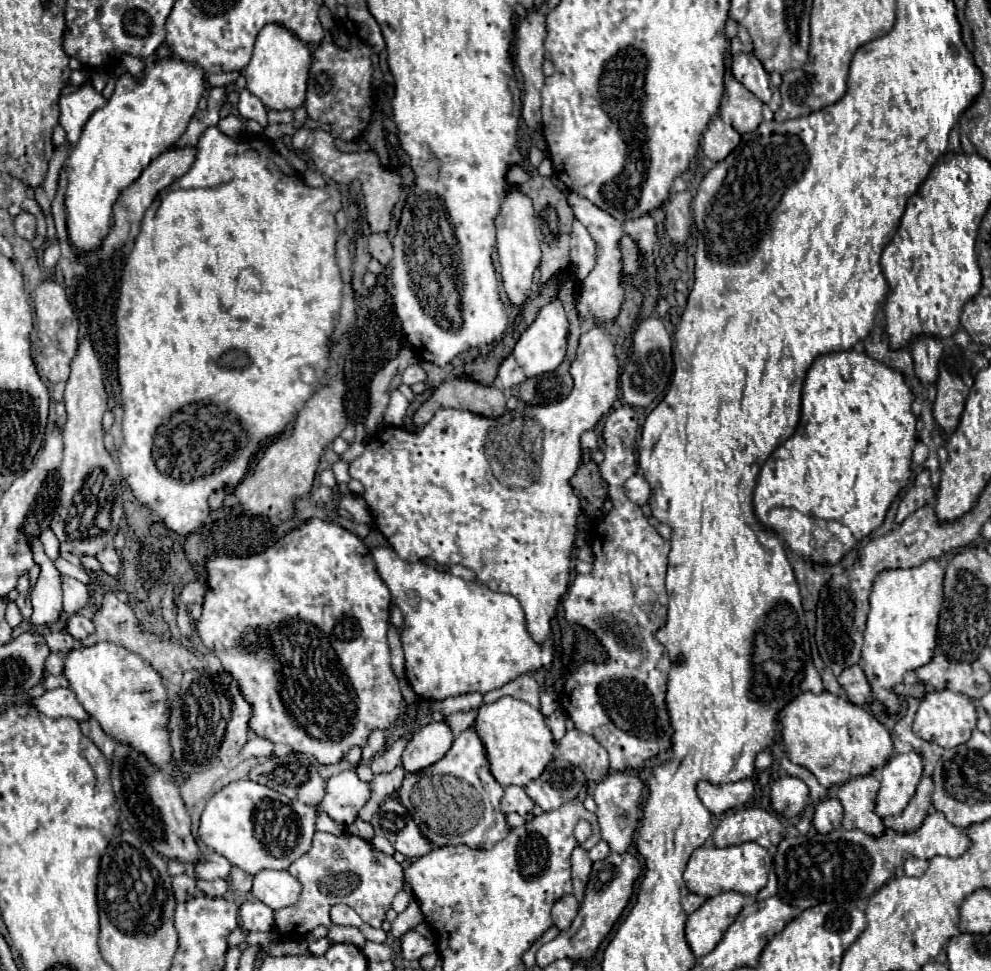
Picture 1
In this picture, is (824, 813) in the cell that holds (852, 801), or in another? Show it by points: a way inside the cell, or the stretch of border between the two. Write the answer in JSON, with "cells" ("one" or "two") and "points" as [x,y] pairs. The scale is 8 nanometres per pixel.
{"cells":"two","points":[[836,799],[839,799],[839,802],[841,802],[841,804],[843,805],[844,812],[842,819],[842,827]]}

